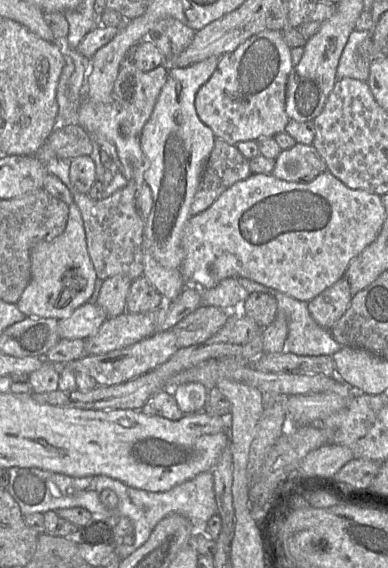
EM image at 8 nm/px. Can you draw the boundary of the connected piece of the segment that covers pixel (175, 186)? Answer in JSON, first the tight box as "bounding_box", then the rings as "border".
{"bounding_box":[139,56,218,269],"border":[[[212,56],[187,67],[169,67],[167,81],[139,137],[148,161],[143,178],[152,192],[152,208],[145,219],[144,236],[154,259],[166,268],[179,269],[184,259],[184,229],[192,217],[191,205],[214,147],[216,137],[197,115],[195,96],[214,73],[218,61],[218,57]]]}

